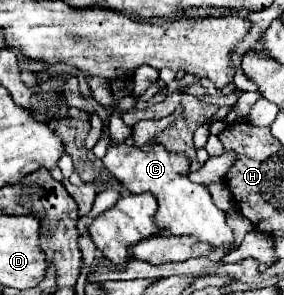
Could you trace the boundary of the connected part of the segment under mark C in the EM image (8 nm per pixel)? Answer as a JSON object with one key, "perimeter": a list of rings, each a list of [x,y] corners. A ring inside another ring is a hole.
{"perimeter":[[[133,134],[125,140],[125,142],[109,142],[107,146],[107,154],[103,156],[103,166],[119,180],[119,184],[123,184],[131,194],[141,194],[141,192],[151,192],[157,202],[157,214],[155,220],[159,224],[159,228],[163,228],[165,232],[171,232],[173,236],[195,236],[197,240],[205,240],[209,242],[215,252],[213,256],[219,258],[227,252],[231,252],[231,248],[227,244],[233,242],[233,234],[225,222],[225,214],[213,204],[209,190],[203,184],[193,184],[189,180],[189,164],[185,156],[169,152],[167,148],[163,148],[163,144],[151,140],[145,146],[137,148]]]}

